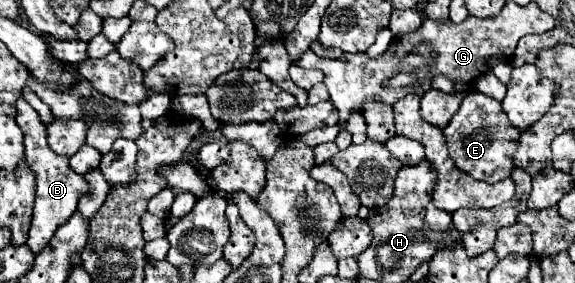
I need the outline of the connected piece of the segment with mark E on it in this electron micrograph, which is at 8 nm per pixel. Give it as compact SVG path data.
M476 90L470 92L462 100L460 110L454 114L450 124L444 128L444 136L454 164L466 174L470 174L472 178L494 184L510 176L514 168L514 150L518 146L520 130L510 126L502 110L502 104L498 100L480 94Z

